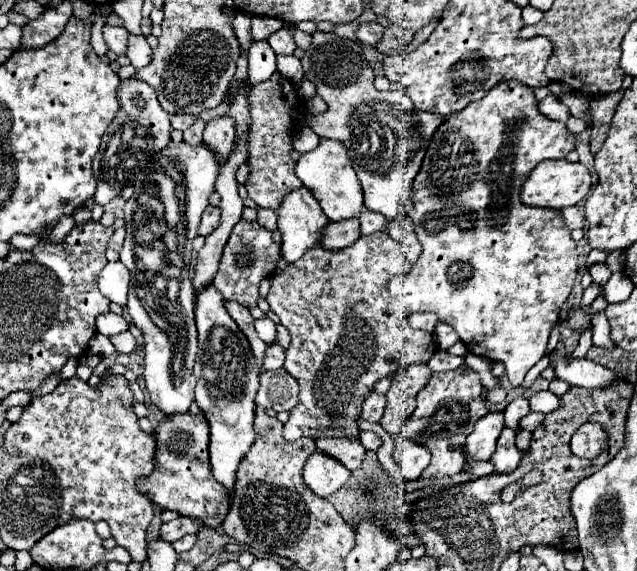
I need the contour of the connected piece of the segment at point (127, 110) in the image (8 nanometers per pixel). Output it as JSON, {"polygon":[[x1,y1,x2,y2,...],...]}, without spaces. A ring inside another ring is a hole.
{"polygon":[[133,78,121,80,117,98,119,98,121,108,117,116,113,118,111,126,107,128,101,148,93,158,93,174,97,180,95,202,103,206,109,204,115,196,119,196,125,186,135,184,137,174,151,162,151,158,157,152,167,148,171,142,169,114,157,102,157,96,151,86,147,86,145,82,137,82]]}

